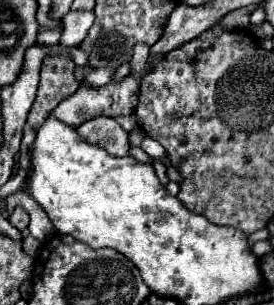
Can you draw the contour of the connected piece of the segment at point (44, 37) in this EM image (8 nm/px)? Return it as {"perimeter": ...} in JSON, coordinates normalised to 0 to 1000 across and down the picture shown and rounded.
{"perimeter":[[[212,92],[212,98],[146,98],[139,105],[139,138],[168,148],[212,144],[223,111],[226,92]]]}

